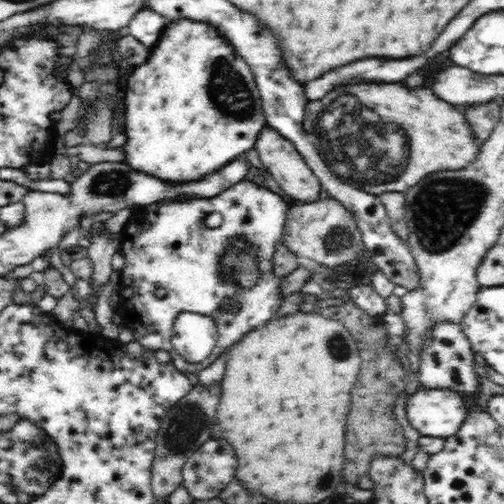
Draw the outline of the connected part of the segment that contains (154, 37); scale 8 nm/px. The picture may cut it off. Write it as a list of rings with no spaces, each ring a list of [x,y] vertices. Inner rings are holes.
[[[140,9],[130,20],[128,30],[130,34],[150,48],[158,42],[168,21],[157,12],[150,9]]]

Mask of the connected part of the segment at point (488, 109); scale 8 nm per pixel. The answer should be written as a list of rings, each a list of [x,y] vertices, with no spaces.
[[[486,102],[486,104],[474,104],[472,106],[460,105],[458,109],[465,114],[466,121],[475,132],[481,143],[492,134],[494,126],[500,120],[500,103]]]

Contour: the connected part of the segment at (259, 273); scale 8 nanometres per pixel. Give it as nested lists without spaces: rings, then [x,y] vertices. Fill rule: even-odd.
[[[242,180],[214,197],[198,197],[190,202],[160,201],[134,212],[117,236],[121,241],[119,252],[125,260],[124,269],[116,275],[120,286],[116,312],[119,314],[121,327],[129,328],[144,349],[169,352],[172,355],[170,362],[193,378],[214,362],[226,347],[232,346],[236,339],[250,329],[264,324],[282,306],[282,279],[275,274],[272,258],[281,250],[289,210],[289,204],[278,192]],[[214,212],[223,219],[217,228],[208,227],[204,223],[207,216]],[[160,289],[164,290],[163,295],[155,293]],[[225,301],[233,302],[234,306],[225,310],[225,306],[222,306]],[[182,311],[196,312],[214,319],[218,338],[212,352],[202,362],[189,363],[175,353],[171,344],[171,328],[174,319]]]

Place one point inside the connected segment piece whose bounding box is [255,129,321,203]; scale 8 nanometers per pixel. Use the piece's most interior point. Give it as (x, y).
(287, 167)

